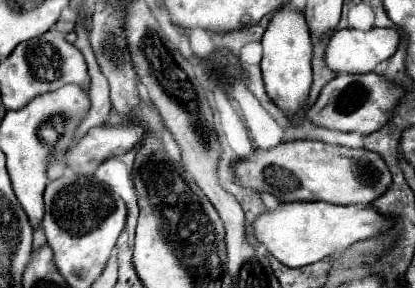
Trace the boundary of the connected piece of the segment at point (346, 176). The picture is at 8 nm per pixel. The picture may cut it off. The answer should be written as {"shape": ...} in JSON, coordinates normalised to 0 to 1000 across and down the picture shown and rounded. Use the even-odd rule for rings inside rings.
{"shape":[[[701,490],[648,524],[619,517],[600,552],[566,573],[581,642],[643,663],[677,698],[788,698],[807,712],[889,712],[942,642],[942,601],[913,531],[841,517],[773,490]]]}

